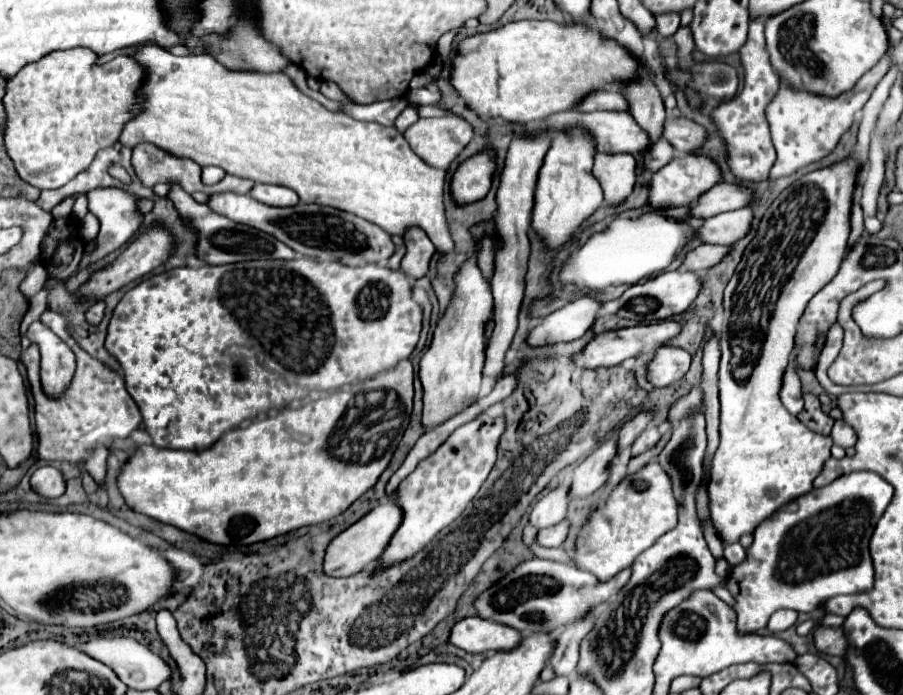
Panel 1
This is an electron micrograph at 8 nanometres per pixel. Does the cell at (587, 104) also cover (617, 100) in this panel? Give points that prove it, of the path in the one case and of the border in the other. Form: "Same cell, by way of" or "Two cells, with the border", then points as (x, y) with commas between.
Same cell, by way of (602, 98)

